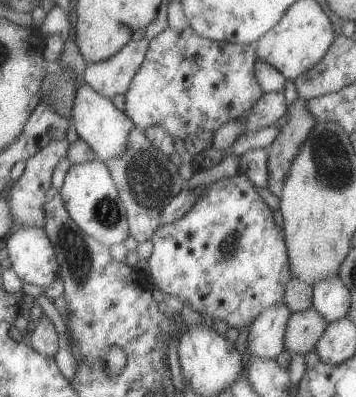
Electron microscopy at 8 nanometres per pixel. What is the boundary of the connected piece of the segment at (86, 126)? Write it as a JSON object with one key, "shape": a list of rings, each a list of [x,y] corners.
{"shape":[[[85,83],[77,88],[72,119],[80,138],[84,139],[104,162],[124,154],[129,143],[130,131],[135,126],[131,118],[124,111],[117,109],[111,99],[99,95]]]}

